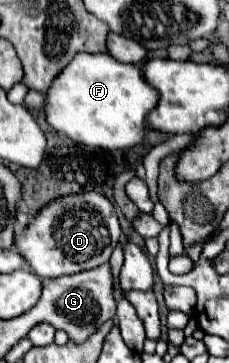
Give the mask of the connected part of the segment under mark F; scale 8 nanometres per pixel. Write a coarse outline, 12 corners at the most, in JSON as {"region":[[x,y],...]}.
{"region":[[79,53],[47,121],[101,149],[143,143],[159,91],[141,67]]}

